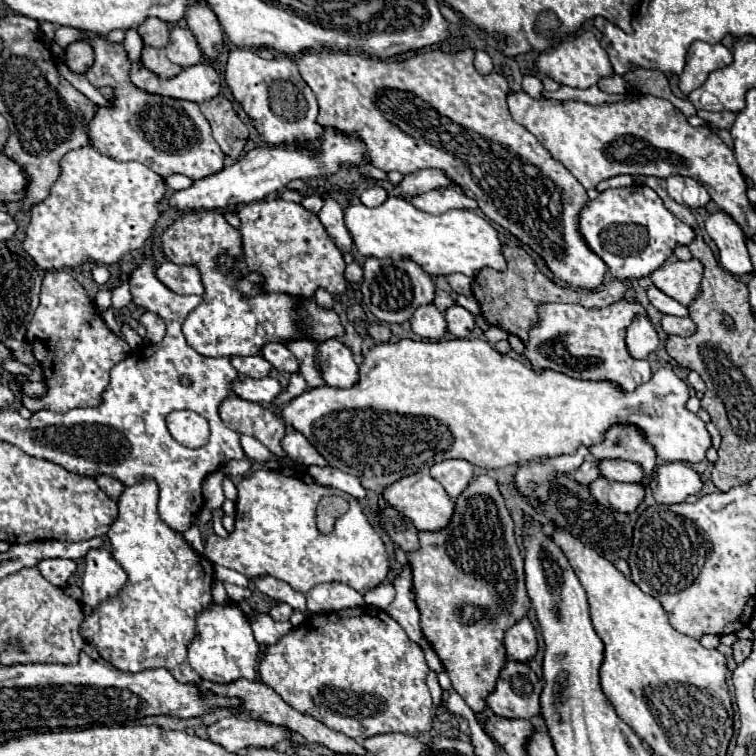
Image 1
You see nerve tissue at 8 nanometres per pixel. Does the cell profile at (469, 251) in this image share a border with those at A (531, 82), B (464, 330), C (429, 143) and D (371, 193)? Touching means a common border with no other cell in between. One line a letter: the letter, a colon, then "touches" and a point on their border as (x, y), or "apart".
A: apart
B: apart
C: touches (485, 216)
D: touches (376, 206)

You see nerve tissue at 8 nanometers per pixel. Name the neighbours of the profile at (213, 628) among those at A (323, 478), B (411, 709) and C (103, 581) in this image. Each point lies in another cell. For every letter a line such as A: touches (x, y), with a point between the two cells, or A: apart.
A: apart
B: touches (257, 662)
C: apart

